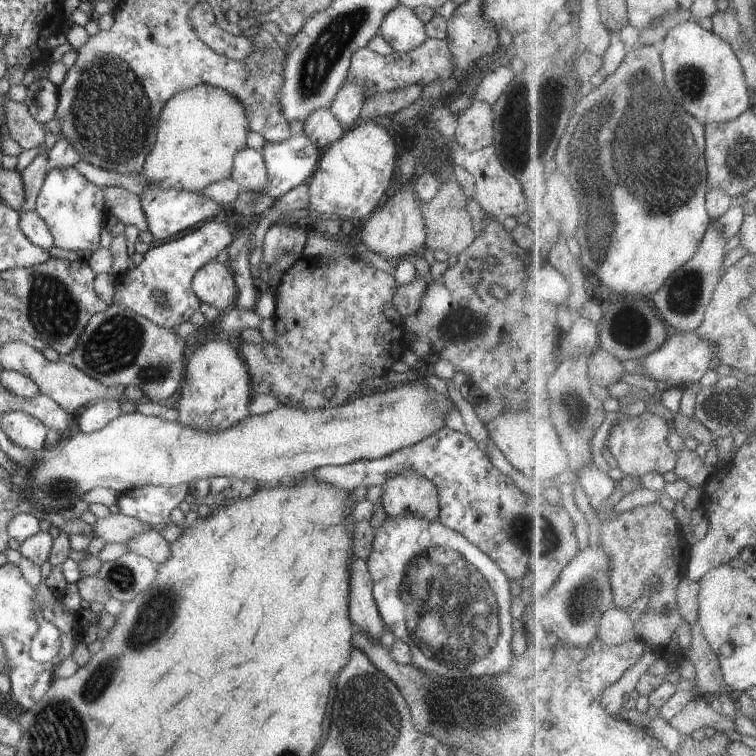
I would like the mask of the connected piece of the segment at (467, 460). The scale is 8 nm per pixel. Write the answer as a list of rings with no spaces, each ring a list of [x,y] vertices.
[[[440,428],[421,442],[378,459],[361,459],[341,466],[324,466],[291,480],[304,480],[312,476],[318,484],[330,484],[340,490],[352,492],[359,486],[381,486],[402,470],[412,470],[438,486],[438,520],[460,532],[474,546],[490,556],[510,580],[528,580],[528,592],[542,597],[554,589],[564,570],[582,551],[576,534],[576,520],[555,490],[532,489],[521,486],[518,478],[510,478],[493,466],[485,457],[485,450],[474,438],[452,430]]]

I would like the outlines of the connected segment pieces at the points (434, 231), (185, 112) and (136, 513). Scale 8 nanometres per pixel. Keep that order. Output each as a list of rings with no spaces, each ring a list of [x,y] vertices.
[[[456,181],[444,182],[439,186],[440,188],[438,188],[436,195],[430,199],[430,202],[426,202],[420,208],[425,224],[425,248],[431,249],[433,253],[444,251],[449,256],[459,257],[476,240],[472,218],[466,207],[470,198],[464,195],[464,190]]]
[[[202,84],[174,94],[164,104],[158,116],[156,142],[154,142],[152,150],[148,152],[148,158],[144,160],[142,170],[136,172],[148,182],[141,194],[144,194],[146,190],[201,191],[211,184],[223,181],[231,176],[234,154],[242,148],[247,148],[246,138],[248,138],[248,134],[250,134],[250,128],[248,128],[248,120],[246,120],[246,110],[226,90]]]
[[[189,484],[174,487],[146,485],[119,494],[117,505],[121,514],[159,529],[171,524],[170,512],[185,500],[192,489]]]

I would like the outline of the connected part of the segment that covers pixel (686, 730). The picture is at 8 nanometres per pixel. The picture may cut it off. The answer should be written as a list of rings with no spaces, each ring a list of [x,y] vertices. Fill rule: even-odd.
[[[701,694],[690,706],[686,706],[686,710],[682,710],[670,724],[683,734],[691,735],[699,728],[709,728],[711,731],[718,729],[721,733],[737,730],[735,721],[732,716],[716,712],[712,708],[711,699]]]

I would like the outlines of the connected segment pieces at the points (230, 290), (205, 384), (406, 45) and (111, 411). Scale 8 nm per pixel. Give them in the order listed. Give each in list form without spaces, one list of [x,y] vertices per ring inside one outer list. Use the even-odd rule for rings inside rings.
[[[216,259],[206,262],[194,274],[191,288],[200,303],[208,304],[216,314],[232,308],[238,297],[238,290],[228,264],[221,264]]]
[[[229,336],[224,339],[209,338],[205,344],[191,350],[186,357],[184,375],[180,384],[180,400],[176,404],[178,420],[184,426],[204,430],[204,432],[221,432],[238,424],[250,415],[248,406],[252,398],[252,386],[246,362],[238,356],[237,351],[230,346]]]
[[[399,5],[381,23],[379,34],[395,52],[408,52],[428,38],[425,25],[414,9]]]
[[[104,400],[89,405],[76,415],[76,430],[82,433],[92,433],[102,430],[108,422],[122,415],[122,401]]]

